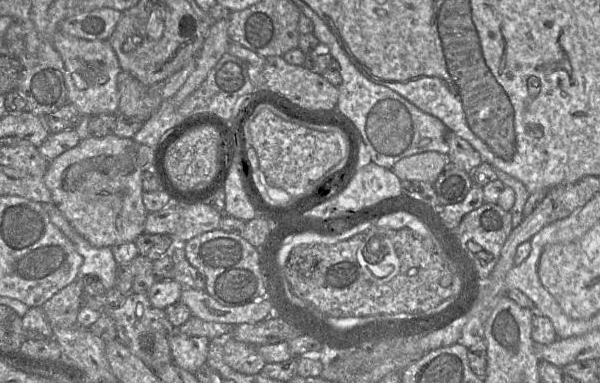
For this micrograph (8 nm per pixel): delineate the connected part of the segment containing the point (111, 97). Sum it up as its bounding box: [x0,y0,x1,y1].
[52,29,122,116]

